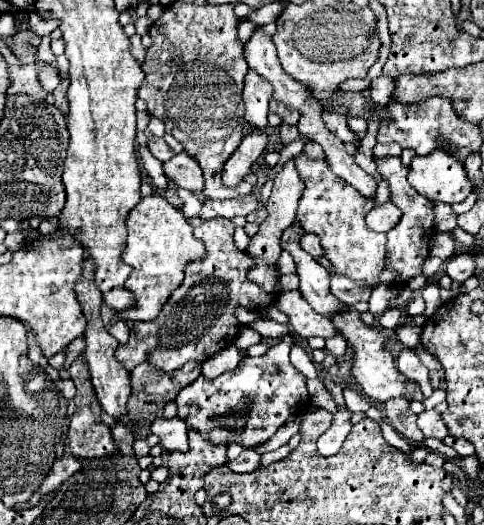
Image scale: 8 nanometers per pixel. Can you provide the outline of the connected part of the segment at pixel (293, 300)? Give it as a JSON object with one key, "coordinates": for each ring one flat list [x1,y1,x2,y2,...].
{"coordinates":[[292,289,292,291,282,291,280,293,280,301,276,303,276,307,286,313,290,317,290,325,292,325,292,331,298,333,300,337,324,337,324,339,330,339,330,337,336,337,336,335,342,335,334,323,326,317,320,317,302,297,300,297,300,291,298,289]]}

